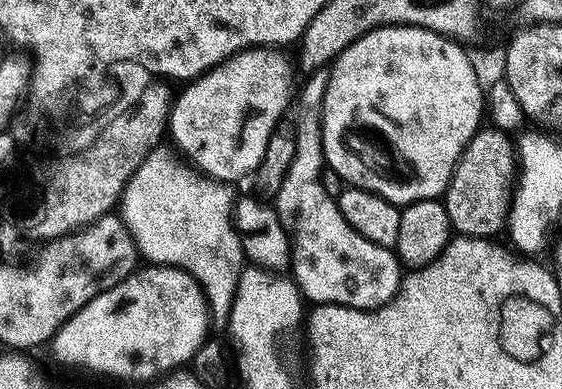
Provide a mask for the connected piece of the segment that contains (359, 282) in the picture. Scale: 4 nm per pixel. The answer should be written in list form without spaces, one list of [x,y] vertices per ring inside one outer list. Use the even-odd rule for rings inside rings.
[[[322,67],[308,74],[305,86],[300,86],[301,114],[295,120],[295,159],[291,159],[291,167],[287,167],[287,175],[283,175],[283,187],[279,187],[275,198],[277,217],[281,226],[289,236],[289,252],[291,254],[291,277],[302,298],[318,305],[346,305],[352,309],[378,309],[386,305],[401,285],[403,266],[397,260],[393,249],[384,249],[359,235],[347,219],[343,219],[343,211],[339,211],[337,202],[327,191],[323,191],[321,171],[326,168],[325,152],[321,142],[321,104],[325,98],[325,88],[329,82],[329,69]]]

